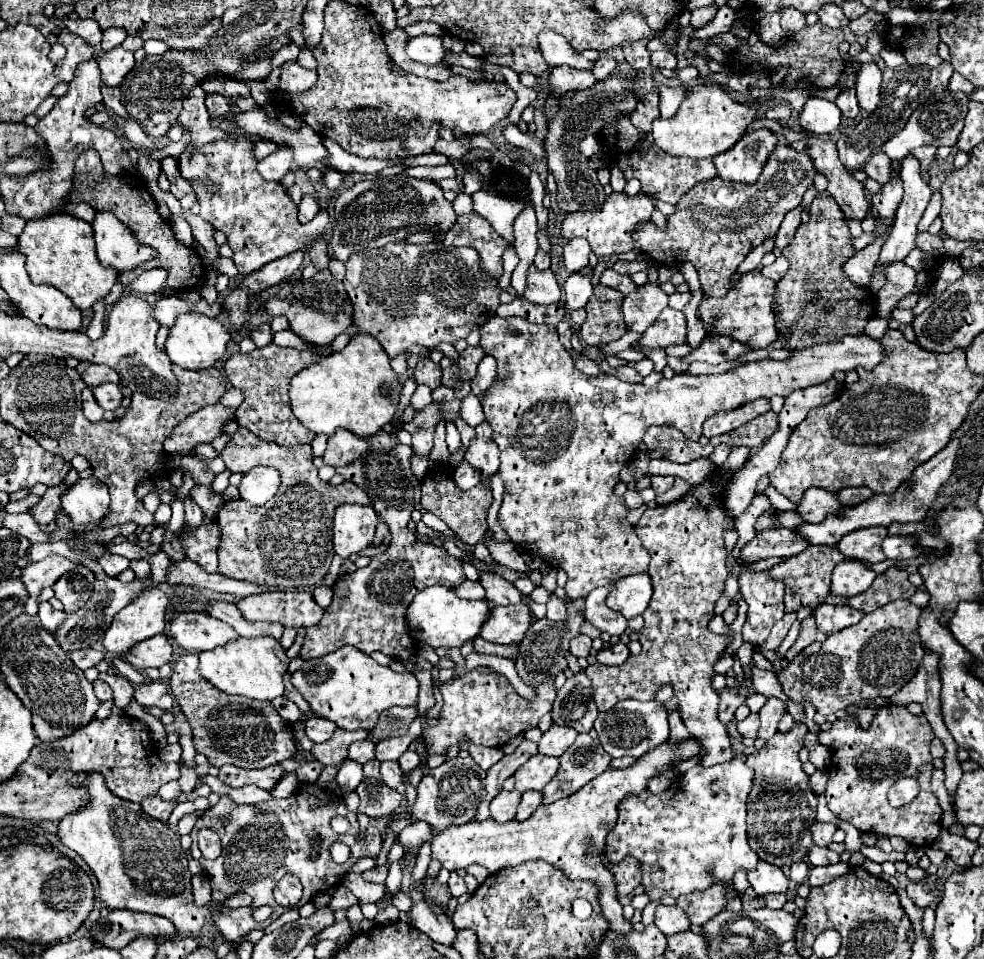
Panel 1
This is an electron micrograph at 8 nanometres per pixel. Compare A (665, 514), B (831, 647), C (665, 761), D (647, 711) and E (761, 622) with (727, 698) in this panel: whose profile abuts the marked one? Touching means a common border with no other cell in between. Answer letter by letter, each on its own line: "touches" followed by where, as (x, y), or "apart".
A: touches (718, 716)
B: apart
C: apart
D: apart
E: apart

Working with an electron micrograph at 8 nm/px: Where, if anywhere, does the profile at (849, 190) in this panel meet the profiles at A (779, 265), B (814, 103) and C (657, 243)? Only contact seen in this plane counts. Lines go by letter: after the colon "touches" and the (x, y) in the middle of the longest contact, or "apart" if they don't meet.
A: apart
B: touches (820, 134)
C: touches (805, 156)

